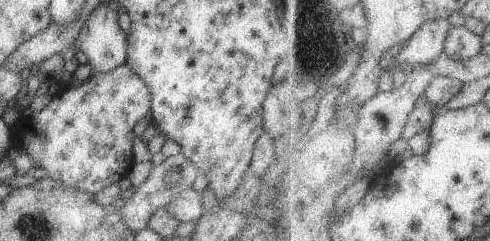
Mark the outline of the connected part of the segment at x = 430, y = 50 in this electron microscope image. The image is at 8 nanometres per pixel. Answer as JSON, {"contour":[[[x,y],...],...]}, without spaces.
{"contour":[[[449,18],[427,22],[394,59],[401,65],[413,67],[439,59],[446,53],[446,41],[453,26]]]}

